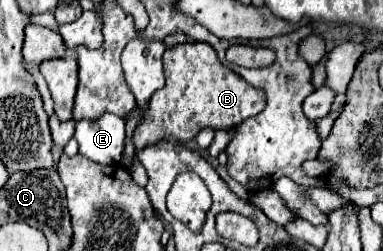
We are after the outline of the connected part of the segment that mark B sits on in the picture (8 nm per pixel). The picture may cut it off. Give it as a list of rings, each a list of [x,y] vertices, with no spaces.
[[[186,41],[166,49],[164,71],[166,85],[152,95],[148,111],[144,111],[142,123],[134,131],[132,141],[136,149],[148,147],[166,137],[186,143],[206,127],[230,129],[240,125],[244,119],[262,113],[266,107],[264,91],[248,85],[240,75],[224,67],[208,43]]]

